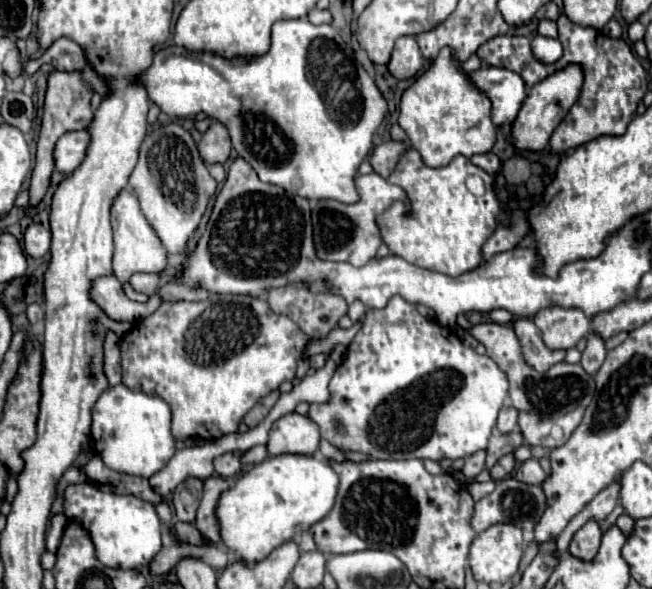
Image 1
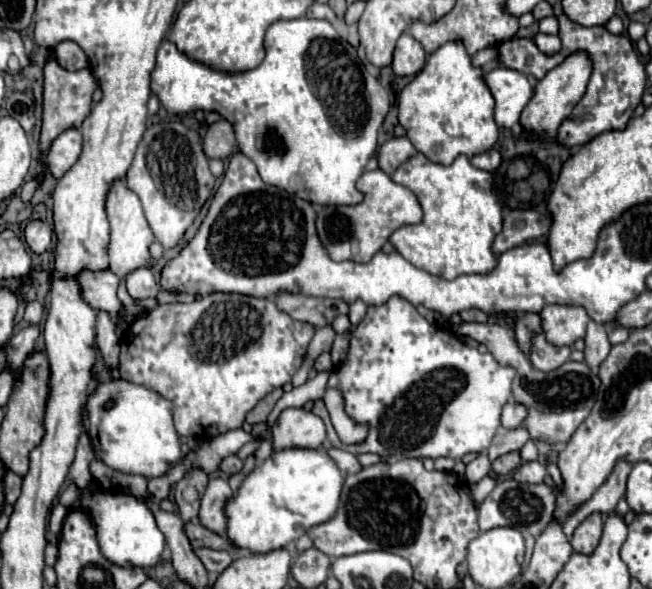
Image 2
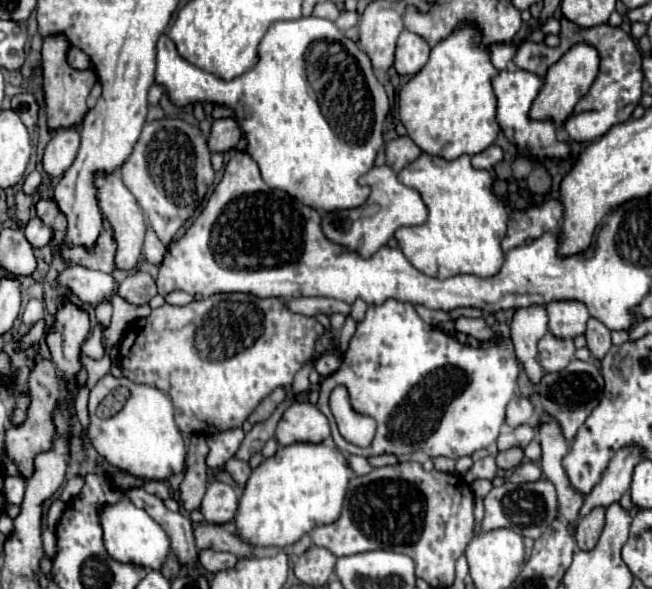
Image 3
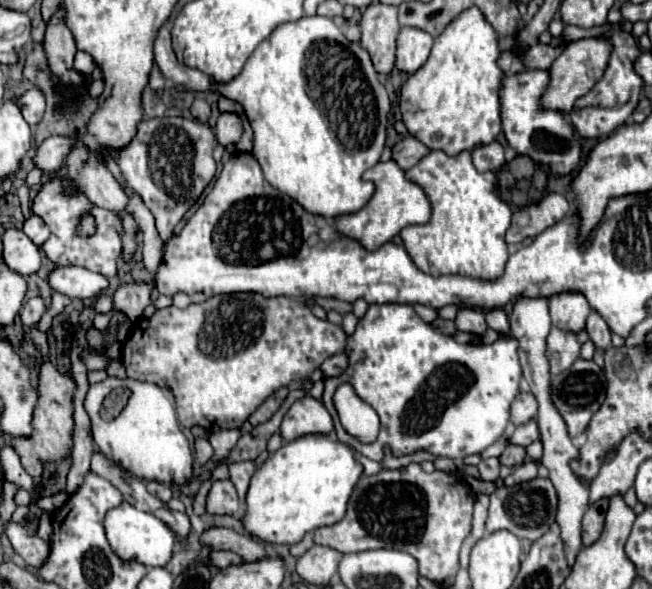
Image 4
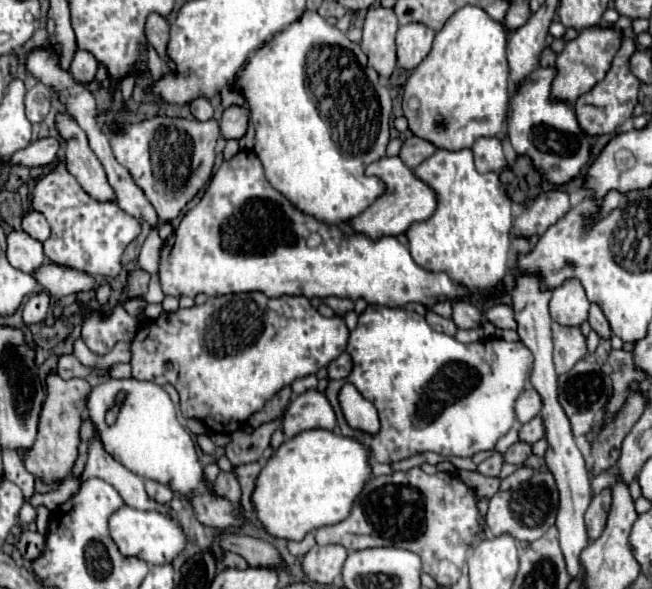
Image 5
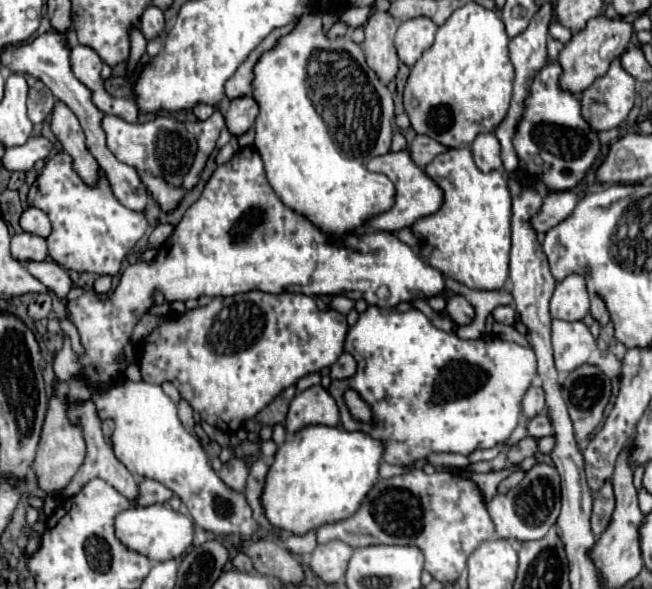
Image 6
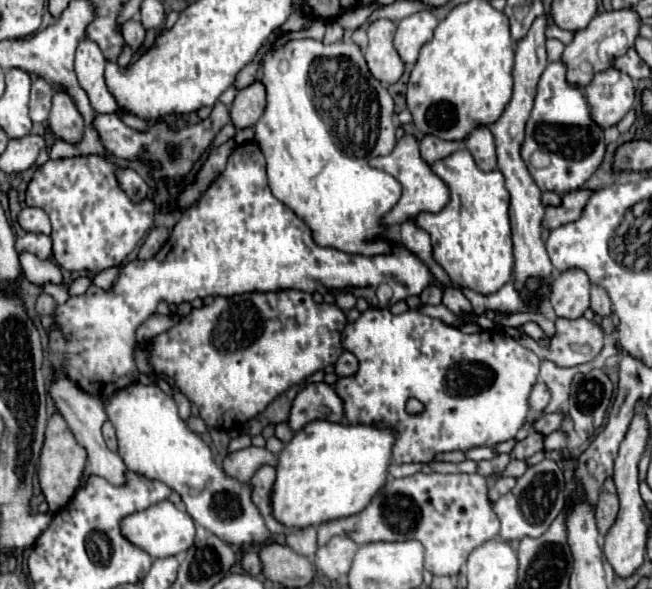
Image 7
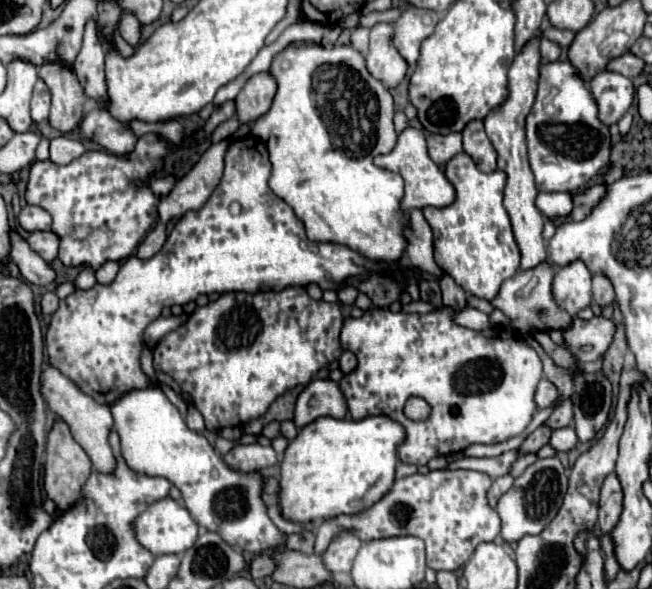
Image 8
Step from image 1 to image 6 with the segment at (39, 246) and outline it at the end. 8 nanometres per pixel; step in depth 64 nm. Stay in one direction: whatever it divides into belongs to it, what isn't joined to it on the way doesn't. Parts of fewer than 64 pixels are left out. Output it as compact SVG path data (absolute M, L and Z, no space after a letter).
M26 208L20 216L20 226L24 232L38 234L42 238L50 236L50 220L40 208Z

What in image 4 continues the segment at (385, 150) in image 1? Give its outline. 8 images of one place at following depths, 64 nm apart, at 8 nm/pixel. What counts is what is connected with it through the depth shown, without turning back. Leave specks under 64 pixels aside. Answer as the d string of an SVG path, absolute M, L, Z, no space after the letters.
M406 136L404 140L400 140L400 142L394 146L392 158L400 164L402 170L410 170L410 168L416 166L426 154L430 154L430 148L426 148L420 140L416 140L416 138L412 138L412 136Z

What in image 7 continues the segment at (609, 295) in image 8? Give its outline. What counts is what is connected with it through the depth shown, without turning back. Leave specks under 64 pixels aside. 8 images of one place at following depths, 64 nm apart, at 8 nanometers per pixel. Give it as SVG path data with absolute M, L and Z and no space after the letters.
M594 284L592 286L592 298L590 298L590 308L596 312L596 314L600 314L600 316L608 316L612 310L612 304L610 304L610 296L608 296L608 292L602 288L602 286L598 286L598 284Z

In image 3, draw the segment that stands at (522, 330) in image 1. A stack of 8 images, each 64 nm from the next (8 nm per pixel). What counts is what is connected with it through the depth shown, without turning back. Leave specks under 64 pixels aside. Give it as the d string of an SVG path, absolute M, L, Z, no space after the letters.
M548 332L538 344L538 352L544 370L558 372L570 364L576 348L574 348L574 340L558 340L554 334Z

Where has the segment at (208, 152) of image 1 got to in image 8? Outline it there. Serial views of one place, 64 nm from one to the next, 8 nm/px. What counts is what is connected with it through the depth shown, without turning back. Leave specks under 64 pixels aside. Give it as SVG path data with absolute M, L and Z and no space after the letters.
M270 72L254 74L240 94L236 96L236 116L244 124L252 124L256 118L266 114L272 106L276 92L276 80L270 76Z

